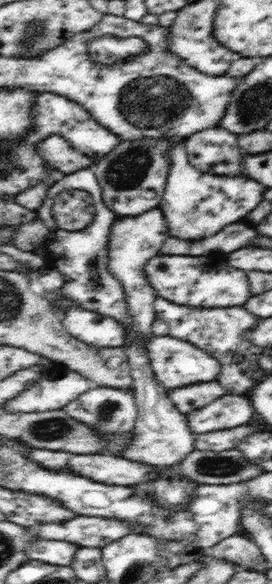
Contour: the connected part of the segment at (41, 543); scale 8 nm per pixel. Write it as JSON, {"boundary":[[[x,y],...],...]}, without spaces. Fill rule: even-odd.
{"boundary":[[[35,540],[31,542],[24,553],[28,560],[40,560],[57,567],[70,566],[77,549],[80,547],[72,543],[57,540]]]}

